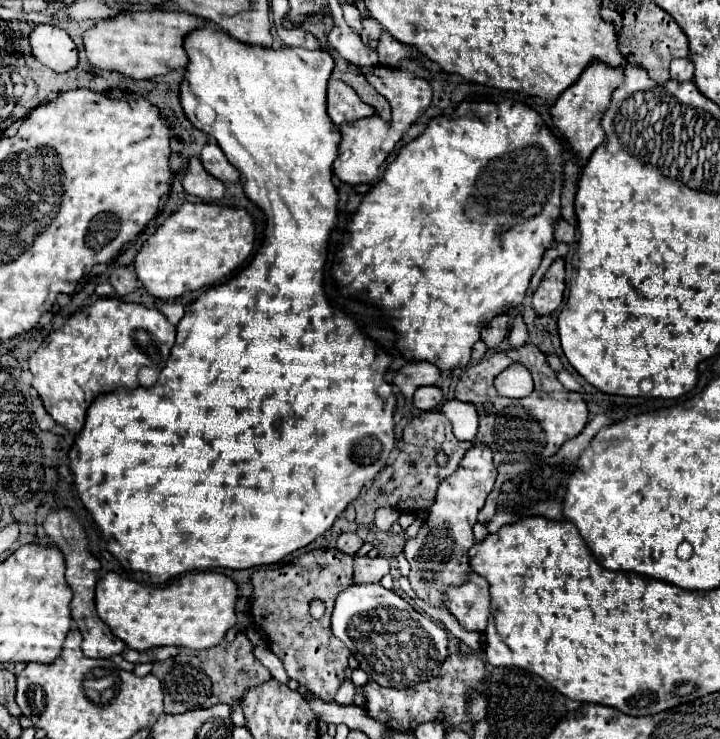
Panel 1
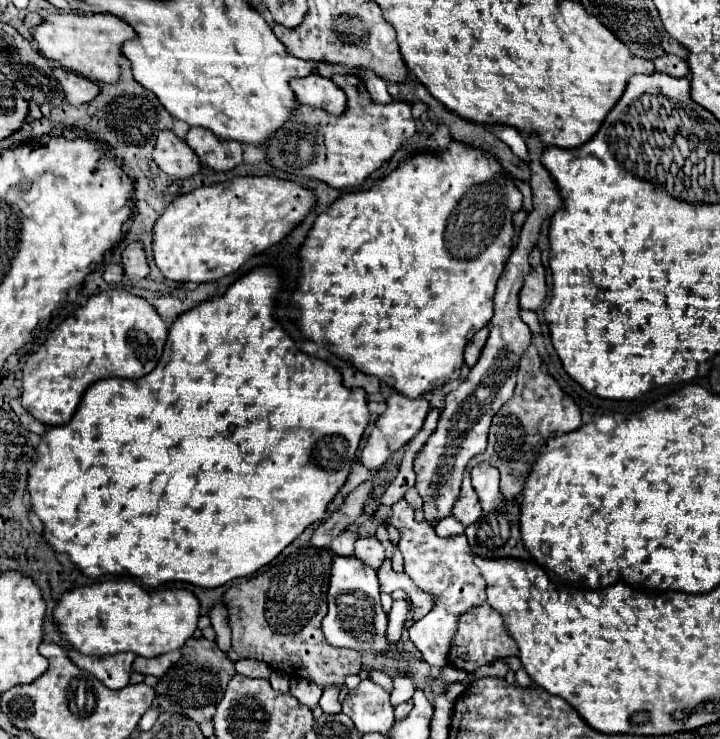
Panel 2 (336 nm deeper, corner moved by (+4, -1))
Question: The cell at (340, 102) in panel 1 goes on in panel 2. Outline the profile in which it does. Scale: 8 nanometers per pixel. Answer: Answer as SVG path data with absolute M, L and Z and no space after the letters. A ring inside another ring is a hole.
M310 73L308 77L290 79L290 87L298 99L298 103L324 109L332 115L340 115L346 109L344 91L332 81L318 73Z

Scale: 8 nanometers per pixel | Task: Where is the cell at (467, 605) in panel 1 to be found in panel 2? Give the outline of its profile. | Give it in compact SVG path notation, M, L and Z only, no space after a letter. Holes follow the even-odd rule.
M404 499L392 505L392 511L392 525L400 531L398 549L404 555L404 571L420 589L430 591L436 597L434 609L408 629L410 641L416 645L416 649L422 653L422 659L430 667L444 667L448 663L448 647L456 631L458 615L466 613L468 607L486 601L486 585L478 567L472 563L474 553L470 551L466 535L450 535L446 539L430 535L434 527L426 521L414 521L414 509Z

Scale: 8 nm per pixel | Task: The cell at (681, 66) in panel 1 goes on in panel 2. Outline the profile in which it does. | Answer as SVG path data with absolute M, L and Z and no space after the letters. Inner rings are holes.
M676 55L656 57L654 65L656 65L656 71L664 71L664 73L674 75L674 77L686 77L688 75L688 65Z

